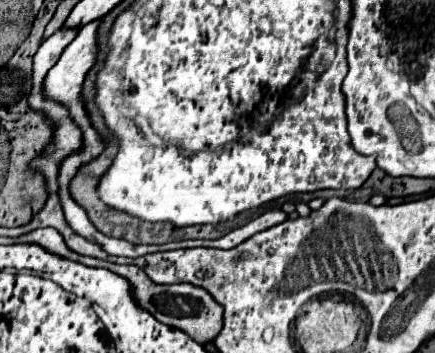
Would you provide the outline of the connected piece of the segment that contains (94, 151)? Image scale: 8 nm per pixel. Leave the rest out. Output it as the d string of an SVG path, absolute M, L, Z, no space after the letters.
M94 20L94 22L90 22L90 24L86 24L86 26L82 26L80 28L80 32L78 32L78 36L74 38L74 42L64 50L64 54L60 56L60 60L54 64L54 68L48 72L48 76L46 76L46 80L44 80L44 92L46 92L46 96L50 96L50 98L54 98L54 100L58 100L58 102L62 102L62 104L66 104L68 106L68 110L70 110L70 114L72 114L72 118L76 120L76 124L80 126L80 130L84 132L84 156L80 158L82 162L92 162L94 158L98 158L102 152L104 152L104 148L106 148L106 142L102 140L102 136L94 130L94 126L92 126L92 120L90 120L90 116L88 116L88 112L86 112L86 108L84 108L84 102L82 102L82 86L84 86L84 78L86 78L86 74L94 68L94 64L96 64L96 56L98 56L98 26L100 26L100 22L102 20Z

